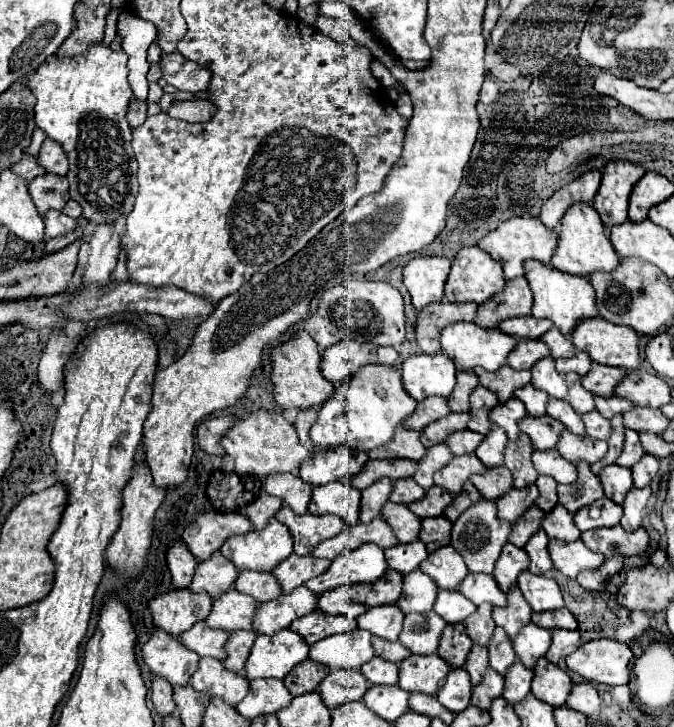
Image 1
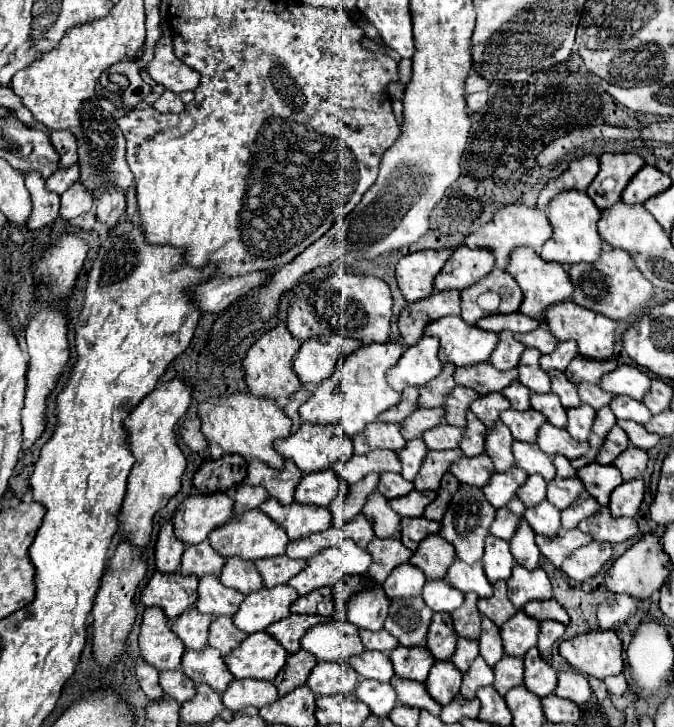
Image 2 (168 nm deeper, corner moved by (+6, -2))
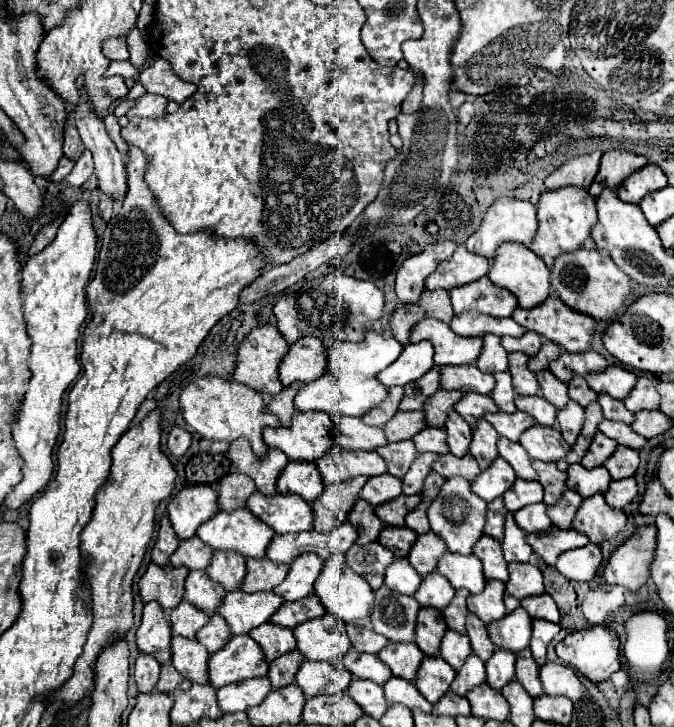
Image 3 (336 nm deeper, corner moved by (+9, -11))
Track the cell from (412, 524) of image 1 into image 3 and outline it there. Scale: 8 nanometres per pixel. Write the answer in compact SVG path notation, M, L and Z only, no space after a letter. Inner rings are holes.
M357 500L347 516L347 520L357 528L357 544L371 544L377 540L383 524L375 516L373 506L365 500Z

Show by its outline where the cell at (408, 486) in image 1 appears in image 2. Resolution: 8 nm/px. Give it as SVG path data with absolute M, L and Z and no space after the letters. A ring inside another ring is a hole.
M380 475L380 487L378 491L386 497L386 499L396 499L396 497L404 497L414 489L414 485L410 481L406 481L402 475Z

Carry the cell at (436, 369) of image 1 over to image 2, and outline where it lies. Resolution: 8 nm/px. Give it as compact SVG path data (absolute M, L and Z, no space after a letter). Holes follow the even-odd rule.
M424 335L424 339L404 351L396 367L388 373L388 381L396 393L406 387L424 387L442 373L438 359L438 339Z

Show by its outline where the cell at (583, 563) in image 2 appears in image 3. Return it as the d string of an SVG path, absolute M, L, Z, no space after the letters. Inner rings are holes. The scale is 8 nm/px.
M587 544L583 548L573 548L563 552L557 558L555 568L567 576L569 580L579 580L579 582L589 582L597 568L601 564L601 550L597 544Z

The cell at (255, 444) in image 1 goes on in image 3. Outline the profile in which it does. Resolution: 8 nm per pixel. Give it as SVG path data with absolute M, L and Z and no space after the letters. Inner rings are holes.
M203 376L193 380L185 388L181 388L179 406L185 422L193 426L195 432L199 432L203 438L227 440L227 442L233 442L237 438L247 438L257 456L265 456L267 452L267 444L263 442L263 428L281 426L277 416L263 412L265 402L257 390L245 384L237 384L231 378L225 380L219 376Z

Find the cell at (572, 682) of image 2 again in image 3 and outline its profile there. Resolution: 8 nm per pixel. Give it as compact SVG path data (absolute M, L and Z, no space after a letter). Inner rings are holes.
M547 662L539 668L539 678L543 684L543 692L549 696L567 696L573 702L581 698L581 682L577 674L565 664Z

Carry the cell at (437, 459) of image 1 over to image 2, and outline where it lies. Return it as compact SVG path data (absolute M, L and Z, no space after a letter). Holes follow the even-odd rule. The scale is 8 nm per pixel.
M412 439L412 441L408 441L408 447L404 447L404 451L398 451L404 479L408 479L408 481L416 479L426 453L428 453L428 447L422 439Z

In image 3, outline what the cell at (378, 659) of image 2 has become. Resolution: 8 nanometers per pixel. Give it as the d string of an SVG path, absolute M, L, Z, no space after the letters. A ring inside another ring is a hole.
M351 650L345 654L345 658L341 658L341 662L355 678L367 678L373 680L375 684L385 684L385 680L389 680L391 676L389 668L379 660L377 654Z

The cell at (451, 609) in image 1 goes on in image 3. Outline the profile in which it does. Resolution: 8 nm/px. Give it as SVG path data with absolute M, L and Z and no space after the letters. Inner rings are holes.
M439 572L425 576L419 590L415 592L417 602L423 608L441 608L441 610L449 604L449 600L453 600L453 596L455 590L449 586L449 580L445 580L445 576L441 576Z

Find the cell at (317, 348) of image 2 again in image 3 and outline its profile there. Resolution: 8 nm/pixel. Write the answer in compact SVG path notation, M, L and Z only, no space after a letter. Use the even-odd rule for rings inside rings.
M303 336L289 346L289 352L279 364L279 380L283 386L289 386L295 380L303 384L323 376L327 368L327 350L321 340L313 336Z

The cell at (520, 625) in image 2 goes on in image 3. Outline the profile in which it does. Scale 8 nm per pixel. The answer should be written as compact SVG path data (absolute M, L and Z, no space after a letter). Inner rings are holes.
M515 608L501 620L487 626L487 632L495 646L519 652L529 644L531 638L531 616L523 608Z

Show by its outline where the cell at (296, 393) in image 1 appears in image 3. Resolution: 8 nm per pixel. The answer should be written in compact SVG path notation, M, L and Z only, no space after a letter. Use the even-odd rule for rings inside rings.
M267 322L263 326L253 328L237 350L237 366L233 372L233 380L239 380L241 384L247 384L249 388L253 388L257 392L263 392L265 396L273 396L273 394L281 392L283 386L279 382L277 368L279 368L279 362L283 360L283 356L287 354L287 350L289 350L289 344L285 342L285 338L281 336L281 332L277 330L275 324Z

